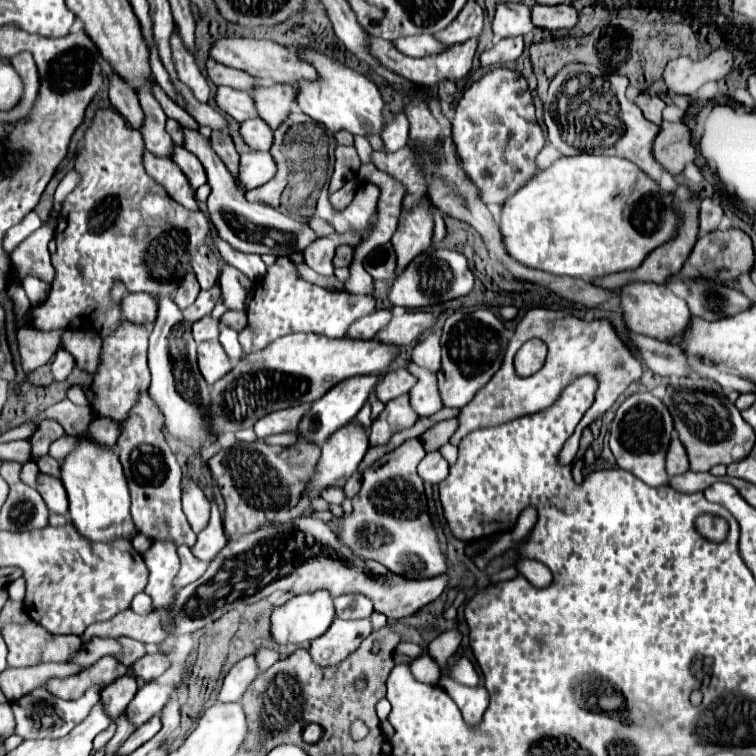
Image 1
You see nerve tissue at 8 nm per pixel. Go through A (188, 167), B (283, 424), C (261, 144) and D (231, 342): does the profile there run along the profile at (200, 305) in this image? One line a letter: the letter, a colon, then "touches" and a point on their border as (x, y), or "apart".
A: apart
B: apart
C: apart
D: apart

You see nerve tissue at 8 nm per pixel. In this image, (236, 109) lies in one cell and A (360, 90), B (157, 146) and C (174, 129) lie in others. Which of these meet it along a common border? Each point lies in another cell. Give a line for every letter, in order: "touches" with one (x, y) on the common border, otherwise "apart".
A: apart
B: apart
C: apart

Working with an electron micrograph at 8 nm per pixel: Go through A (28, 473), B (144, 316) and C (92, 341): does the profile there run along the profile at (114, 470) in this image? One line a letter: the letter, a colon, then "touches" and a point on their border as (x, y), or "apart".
A: apart
B: apart
C: apart

